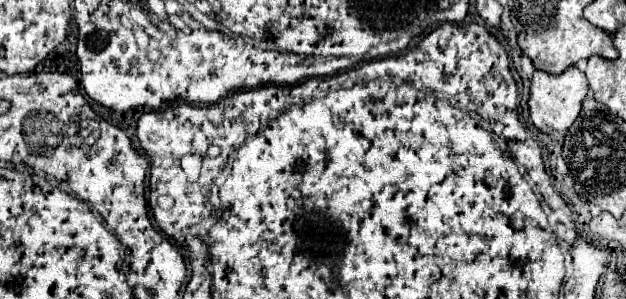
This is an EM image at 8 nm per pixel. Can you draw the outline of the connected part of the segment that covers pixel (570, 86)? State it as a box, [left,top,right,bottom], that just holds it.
[530,68,588,138]

